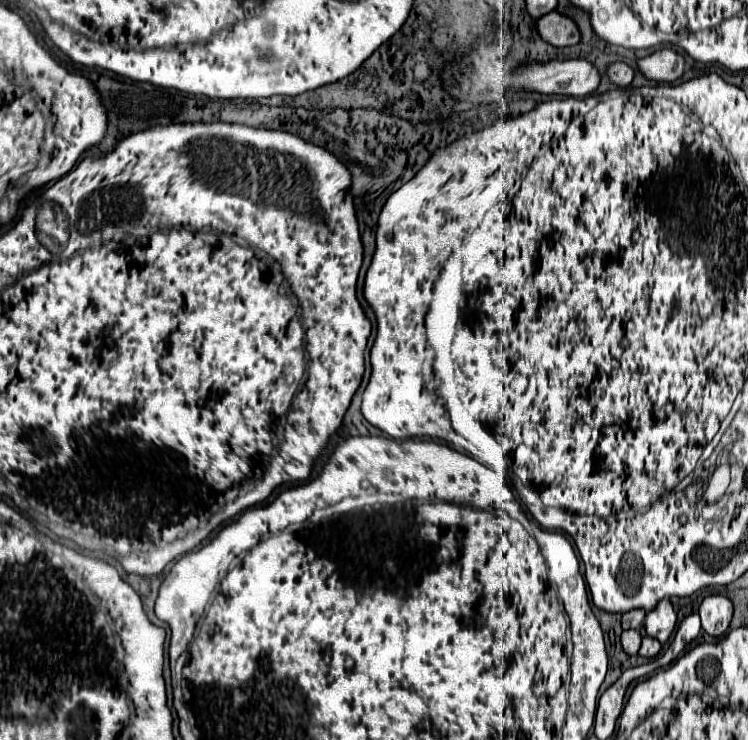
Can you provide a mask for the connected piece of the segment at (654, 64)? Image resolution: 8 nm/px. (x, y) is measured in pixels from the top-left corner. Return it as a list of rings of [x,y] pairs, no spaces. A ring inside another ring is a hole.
[[[670,48],[656,50],[654,54],[638,60],[638,70],[656,82],[672,82],[684,72],[684,58]]]

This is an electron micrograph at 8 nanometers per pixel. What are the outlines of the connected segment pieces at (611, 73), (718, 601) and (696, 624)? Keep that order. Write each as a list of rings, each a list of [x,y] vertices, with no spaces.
[[[614,62],[614,64],[606,66],[606,76],[616,86],[628,86],[634,78],[634,68],[630,68],[624,62]]]
[[[708,596],[700,604],[700,618],[710,636],[722,636],[732,620],[732,602],[726,596]]]
[[[690,614],[686,616],[680,626],[676,628],[676,634],[674,634],[674,640],[672,640],[672,650],[674,650],[674,656],[678,656],[700,632],[700,618],[698,614]]]

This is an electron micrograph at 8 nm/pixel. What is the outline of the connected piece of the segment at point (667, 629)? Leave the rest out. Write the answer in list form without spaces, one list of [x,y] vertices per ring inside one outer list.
[[[660,600],[656,604],[656,608],[650,610],[644,618],[646,636],[652,636],[662,644],[670,638],[674,626],[676,626],[676,612],[674,612],[670,600]]]

